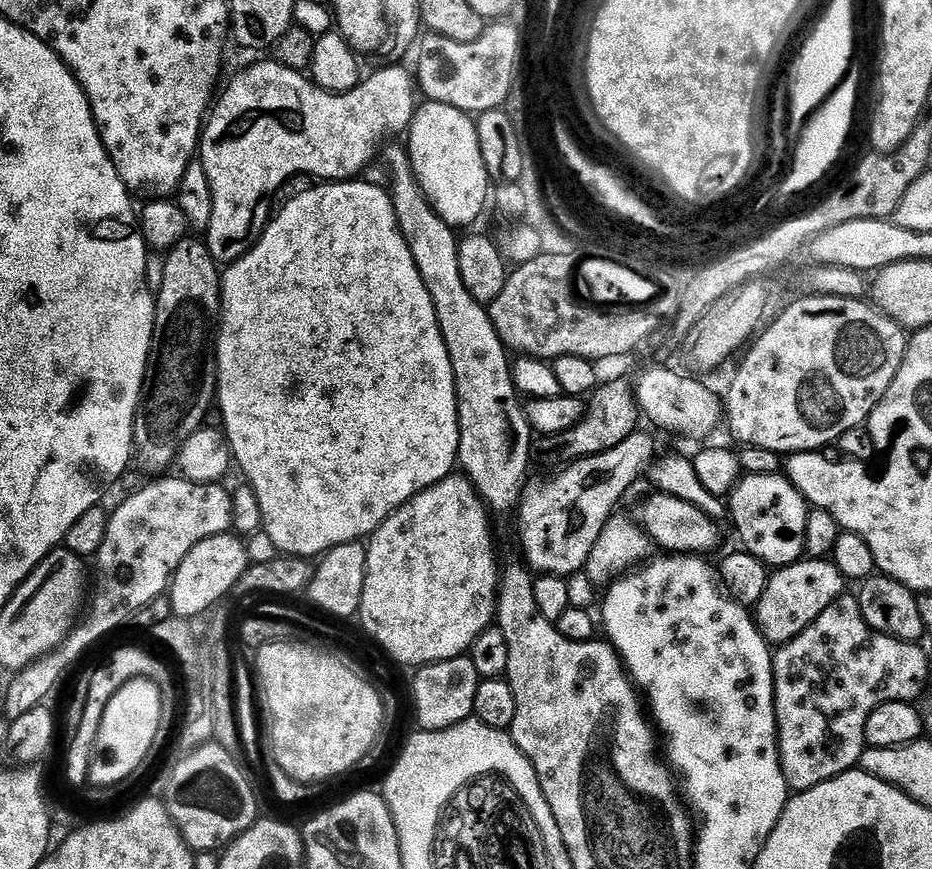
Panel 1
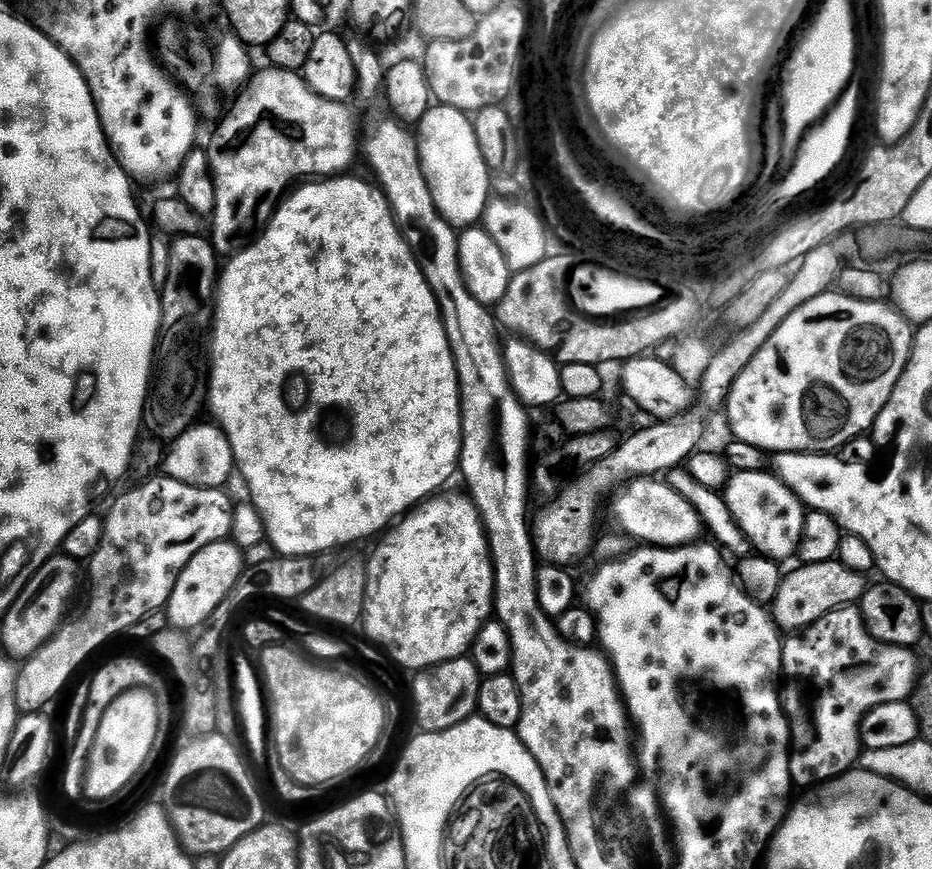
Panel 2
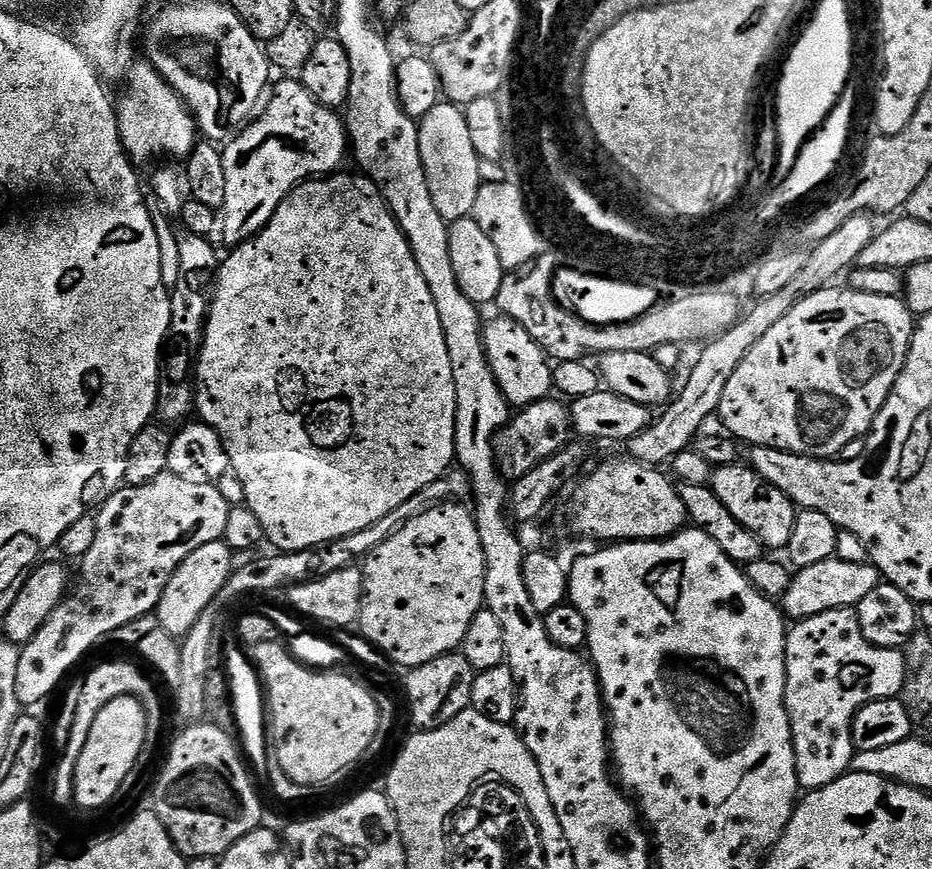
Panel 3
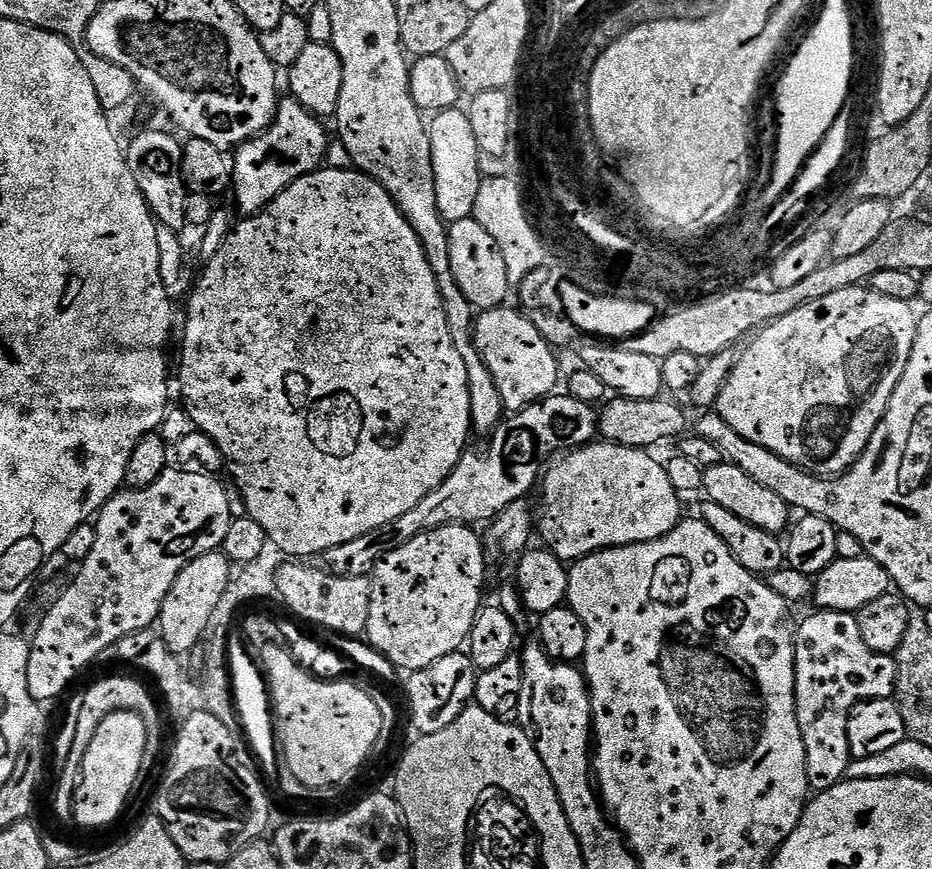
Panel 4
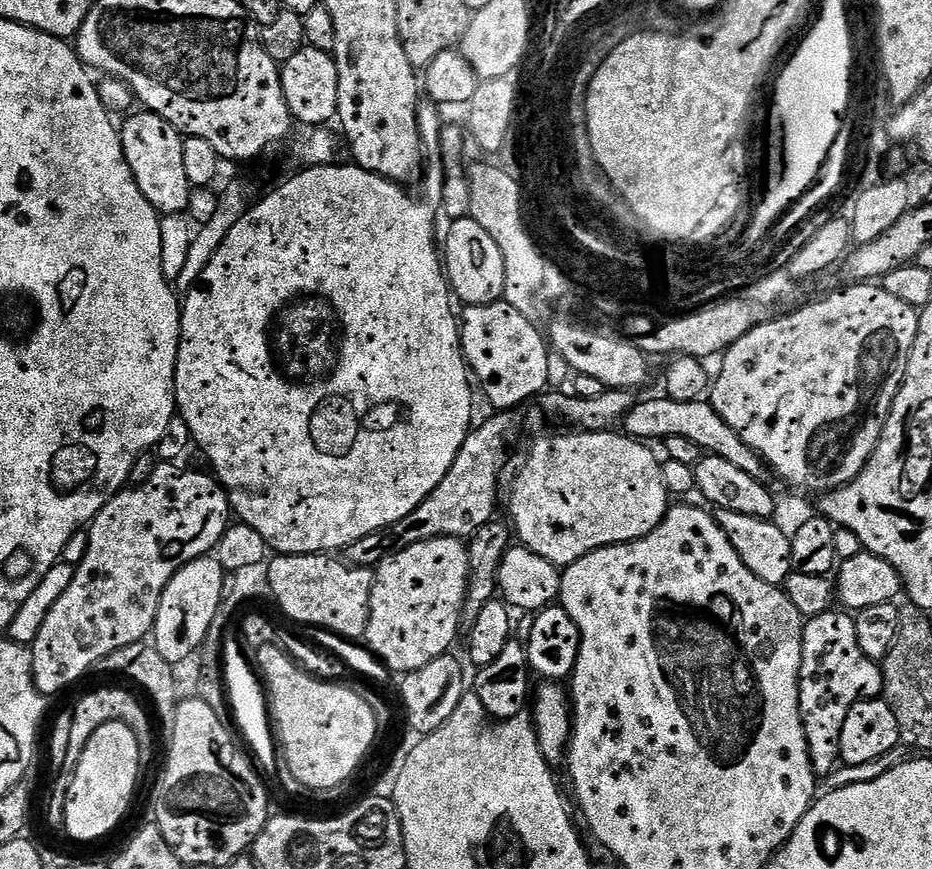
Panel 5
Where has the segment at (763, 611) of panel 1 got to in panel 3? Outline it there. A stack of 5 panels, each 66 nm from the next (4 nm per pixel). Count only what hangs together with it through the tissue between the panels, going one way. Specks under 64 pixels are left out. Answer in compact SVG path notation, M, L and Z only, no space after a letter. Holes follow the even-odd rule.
M839 558L801 568L792 577L789 590L782 597L782 611L789 621L799 622L835 608L855 608L882 583L879 570L871 564L855 564Z

